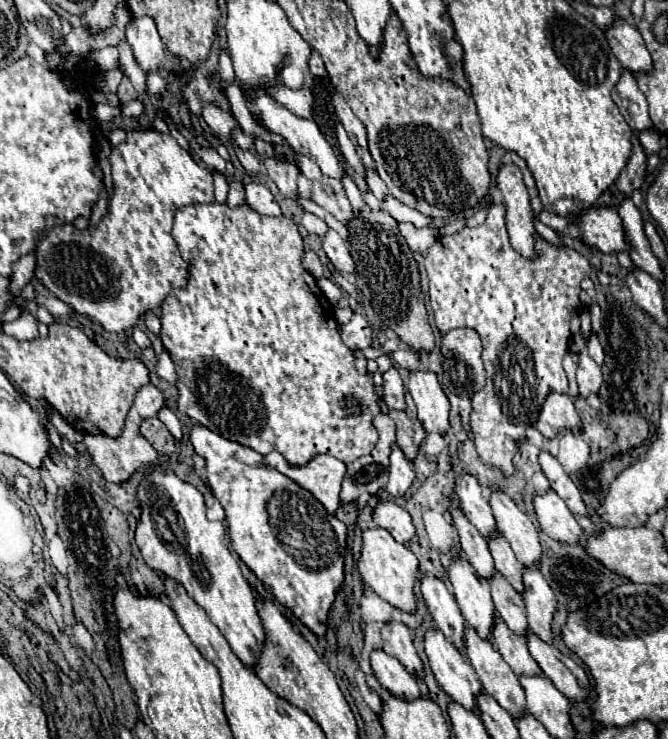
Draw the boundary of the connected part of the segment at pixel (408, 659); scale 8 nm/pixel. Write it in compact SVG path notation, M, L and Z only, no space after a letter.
M391 621L391 623L385 625L385 629L387 631L383 631L383 637L385 637L385 641L391 647L389 653L393 657L397 657L411 675L423 677L423 665L421 665L421 659L419 659L415 647L413 647L411 631L407 629L407 625Z

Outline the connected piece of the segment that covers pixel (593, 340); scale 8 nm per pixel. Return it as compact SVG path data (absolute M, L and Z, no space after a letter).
M593 333L591 337L589 337L589 345L587 345L587 351L589 351L589 355L601 365L603 363L603 349L601 349L601 345L599 345L599 339L597 339L597 335Z

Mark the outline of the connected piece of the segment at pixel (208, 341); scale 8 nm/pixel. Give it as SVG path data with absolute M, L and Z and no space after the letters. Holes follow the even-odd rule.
M209 203L209 205L189 205L185 209L181 209L175 215L173 237L179 245L181 257L189 263L189 279L187 279L187 287L175 289L165 297L165 301L161 305L159 337L177 369L177 377L179 377L177 379L177 389L179 389L177 407L179 407L179 411L187 413L193 423L201 423L203 427L207 427L231 441L247 445L261 455L279 451L285 455L285 459L291 465L305 465L317 453L333 455L335 459L345 461L345 463L355 461L361 455L367 455L375 447L375 441L377 441L375 427L371 425L371 417L375 417L375 413L379 413L377 395L373 391L373 381L371 381L371 375L357 373L353 351L349 347L345 347L339 337L339 323L335 319L333 305L327 301L327 297L319 289L313 275L303 267L305 251L303 251L303 241L297 231L297 225L283 215L279 215L279 217L259 215L247 203L239 205L237 209L229 209L223 203ZM347 395L351 395L355 401L359 401L367 407L367 413L363 413L363 417L357 417L357 419L347 417L347 411L343 409L343 401Z

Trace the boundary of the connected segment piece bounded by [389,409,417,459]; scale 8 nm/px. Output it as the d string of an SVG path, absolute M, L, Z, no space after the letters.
M389 411L389 417L397 423L397 445L405 453L407 459L413 459L417 455L417 447L413 443L413 421L407 417L405 411Z

